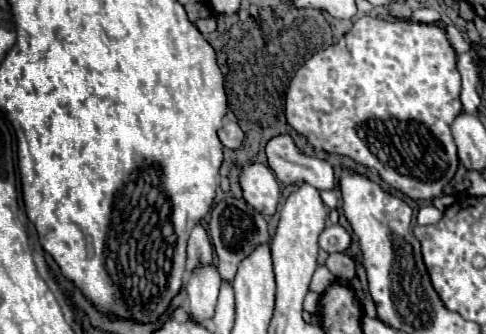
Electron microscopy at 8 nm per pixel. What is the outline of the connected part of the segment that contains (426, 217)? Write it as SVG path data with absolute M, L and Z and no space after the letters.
M426 205L426 207L420 207L418 211L418 225L432 225L432 223L438 223L442 217L442 213L434 207L434 205Z

